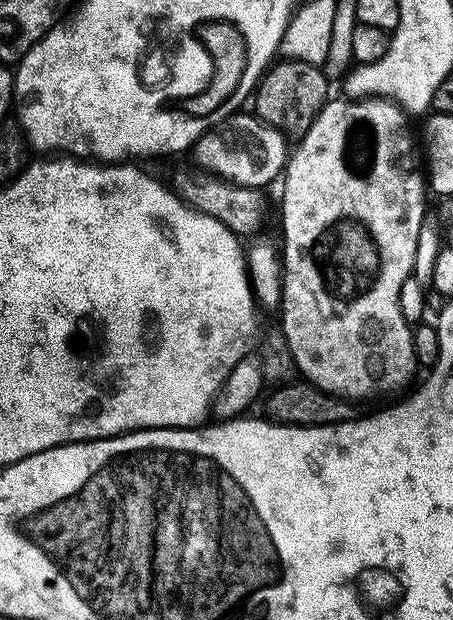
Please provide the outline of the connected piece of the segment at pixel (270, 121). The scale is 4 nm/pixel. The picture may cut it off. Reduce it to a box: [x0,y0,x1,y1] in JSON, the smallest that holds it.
[253,59,329,139]

